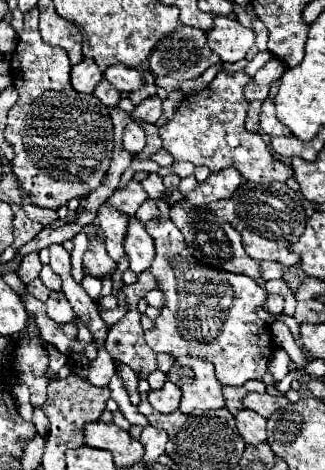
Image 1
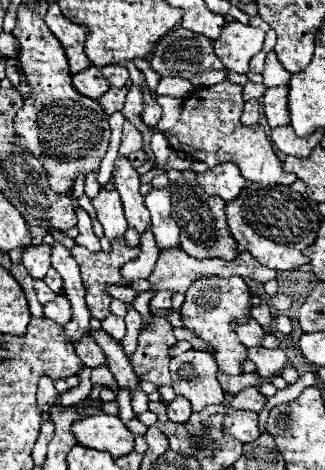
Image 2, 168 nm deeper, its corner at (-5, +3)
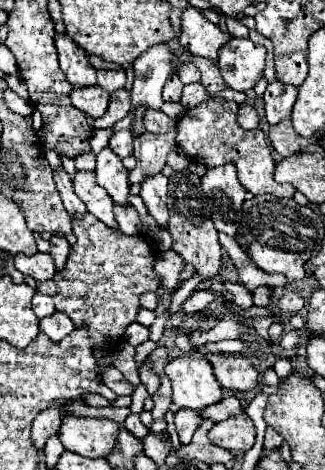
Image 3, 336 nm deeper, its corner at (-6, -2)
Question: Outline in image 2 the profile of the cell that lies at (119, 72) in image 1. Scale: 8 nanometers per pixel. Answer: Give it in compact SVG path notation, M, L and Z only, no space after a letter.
M108 64L108 66L104 66L104 68L102 68L102 76L106 76L106 80L108 80L112 86L116 86L116 88L126 86L128 80L130 80L128 70L126 70L124 66L120 66L120 64Z

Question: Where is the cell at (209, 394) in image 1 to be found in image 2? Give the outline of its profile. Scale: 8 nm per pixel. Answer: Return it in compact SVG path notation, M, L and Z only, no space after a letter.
M188 350L170 360L170 374L174 392L190 400L192 412L224 402L224 392L216 380L218 366L212 354Z

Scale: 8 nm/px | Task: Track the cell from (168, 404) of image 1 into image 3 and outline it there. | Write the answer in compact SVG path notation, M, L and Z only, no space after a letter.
M179 409L175 413L175 429L177 429L177 435L181 439L183 445L191 443L191 437L195 433L195 429L201 425L201 417L197 411L191 411L191 409Z

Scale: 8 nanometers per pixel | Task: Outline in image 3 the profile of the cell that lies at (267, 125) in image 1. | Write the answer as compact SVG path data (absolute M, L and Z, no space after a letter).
M281 81L267 83L263 103L265 103L265 117L269 125L277 125L281 119L289 117L295 105L295 99L297 99L297 87L285 85Z

